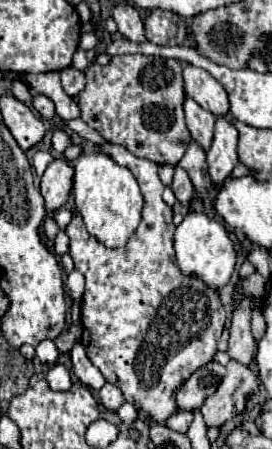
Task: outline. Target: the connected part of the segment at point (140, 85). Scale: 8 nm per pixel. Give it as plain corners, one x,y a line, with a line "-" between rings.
116,55
110,63
90,63
86,69
86,89
78,95
80,117
86,125
96,129
106,141
124,145
136,157
150,159
156,165
176,165
186,145
192,141
190,131
184,121
184,83
182,83
182,67
176,59
162,59
162,57
148,57
148,55

